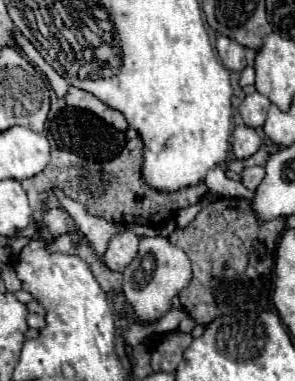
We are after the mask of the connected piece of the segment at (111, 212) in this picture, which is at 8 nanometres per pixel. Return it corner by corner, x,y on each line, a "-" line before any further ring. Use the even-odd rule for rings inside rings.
139,138
129,140
123,152
119,154
119,158
107,162
107,174
105,174
105,166
97,162
89,162
73,152
55,150
51,154
51,162
45,168
45,172
29,180
23,180
21,186
27,192
29,204
33,210
43,210
49,194
55,188
59,188
71,200
83,204
85,210
93,216
105,218
109,222
123,222
123,224
137,222
145,226
161,226
165,220
173,218
181,208
197,204
201,196
207,192
205,184
189,186
173,194
163,194
163,192
149,188
141,178
141,152
143,152
143,142

